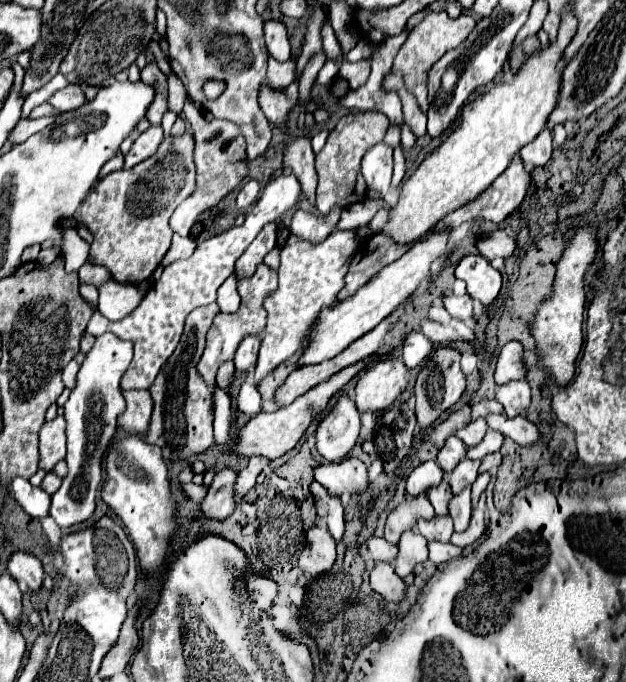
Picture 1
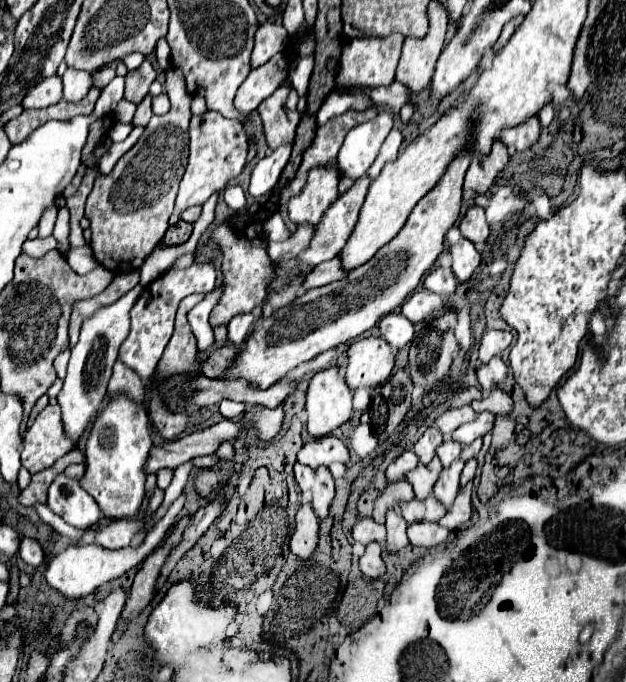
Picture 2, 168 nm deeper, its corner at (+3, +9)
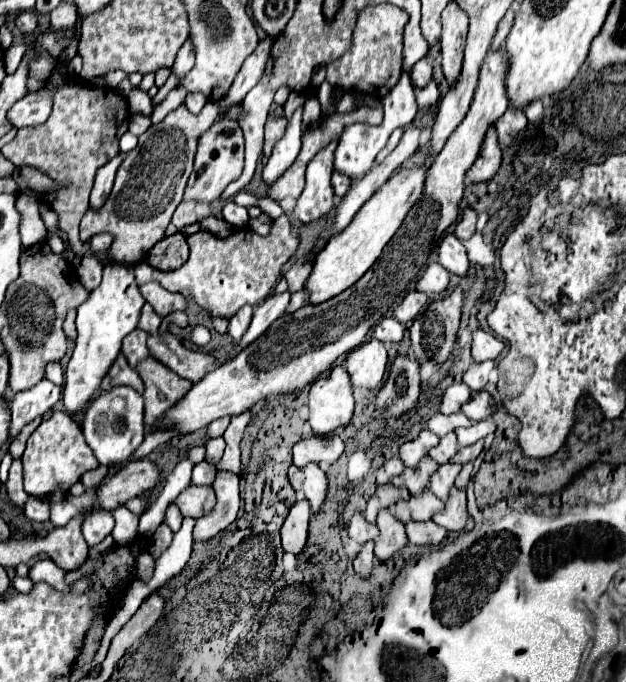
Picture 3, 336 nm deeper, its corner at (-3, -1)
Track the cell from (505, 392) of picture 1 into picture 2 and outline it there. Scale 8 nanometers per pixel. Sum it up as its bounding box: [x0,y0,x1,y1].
[476,356,506,392]

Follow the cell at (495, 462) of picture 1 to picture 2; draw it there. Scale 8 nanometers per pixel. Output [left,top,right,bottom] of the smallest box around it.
[460,438,482,462]

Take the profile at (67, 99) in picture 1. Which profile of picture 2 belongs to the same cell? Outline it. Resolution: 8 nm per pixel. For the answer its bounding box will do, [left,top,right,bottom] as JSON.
[22,74,62,108]

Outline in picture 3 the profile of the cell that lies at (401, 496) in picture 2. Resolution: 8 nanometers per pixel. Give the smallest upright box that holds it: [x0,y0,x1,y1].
[366,484,410,522]

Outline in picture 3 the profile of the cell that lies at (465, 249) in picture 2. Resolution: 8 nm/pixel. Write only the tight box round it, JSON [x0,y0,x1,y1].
[438,234,470,278]

